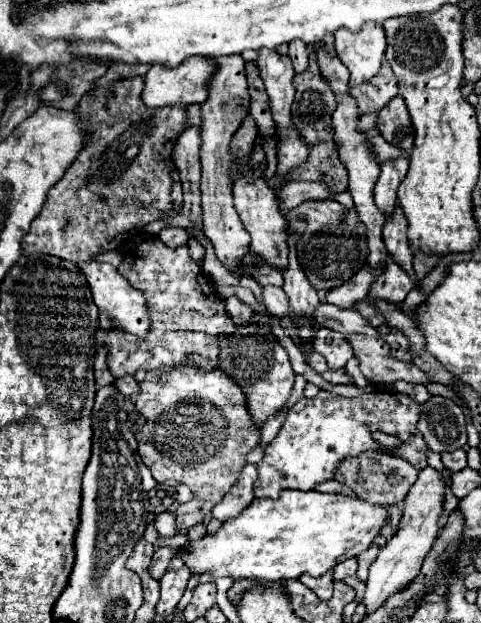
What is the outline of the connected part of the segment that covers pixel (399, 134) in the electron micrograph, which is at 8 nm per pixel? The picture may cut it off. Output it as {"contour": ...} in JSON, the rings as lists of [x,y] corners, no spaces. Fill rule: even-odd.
{"contour":[[[400,96],[392,98],[378,112],[376,128],[386,138],[386,142],[390,142],[392,146],[398,146],[406,152],[412,150],[412,146],[414,146],[414,126],[412,126],[408,108],[406,108],[406,104]]]}

